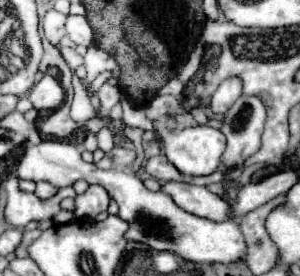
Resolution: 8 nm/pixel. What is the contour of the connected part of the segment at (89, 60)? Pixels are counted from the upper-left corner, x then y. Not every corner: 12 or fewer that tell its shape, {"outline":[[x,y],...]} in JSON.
{"outline":[[96,45],[88,47],[84,83],[104,69],[118,69],[118,63]]}

